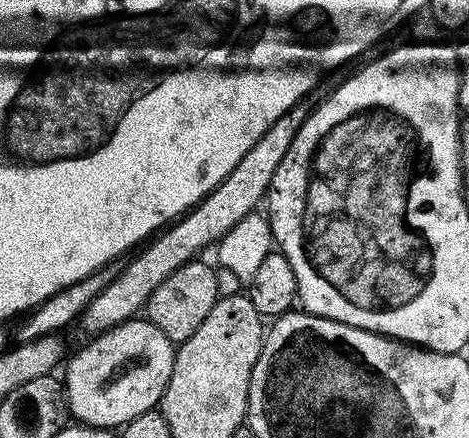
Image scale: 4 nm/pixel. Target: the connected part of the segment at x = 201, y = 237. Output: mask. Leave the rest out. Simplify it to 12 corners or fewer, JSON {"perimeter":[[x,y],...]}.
{"perimeter":[[276,118],[181,218],[121,265],[80,317],[107,332],[145,309],[168,274],[213,249],[267,199],[305,122]]}

